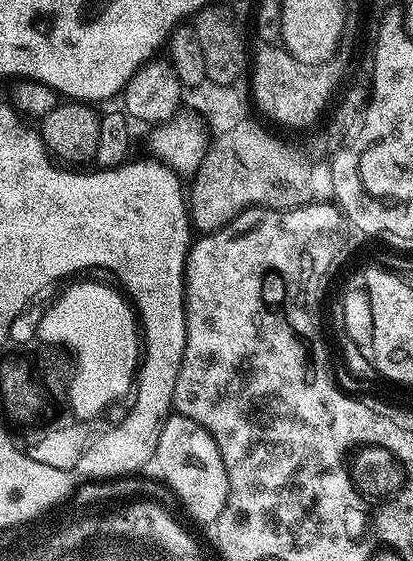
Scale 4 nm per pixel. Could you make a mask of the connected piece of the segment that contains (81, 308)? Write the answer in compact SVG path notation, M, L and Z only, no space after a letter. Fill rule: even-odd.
M82 281L70 286L42 314L37 340L43 345L42 383L47 394L62 403L70 393L69 410L85 418L99 418L102 409L116 402L120 393L134 383L140 361L140 335L135 310L117 289L94 281Z

